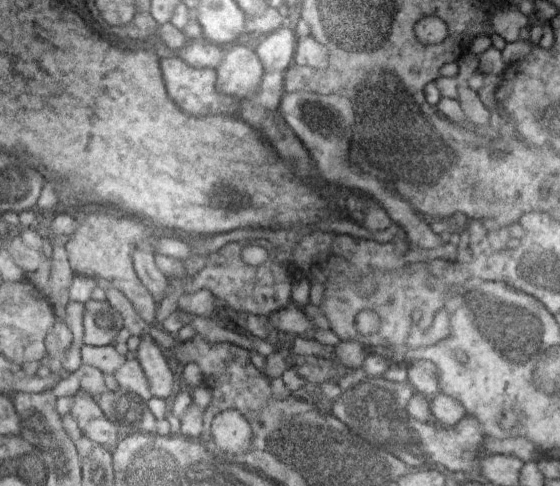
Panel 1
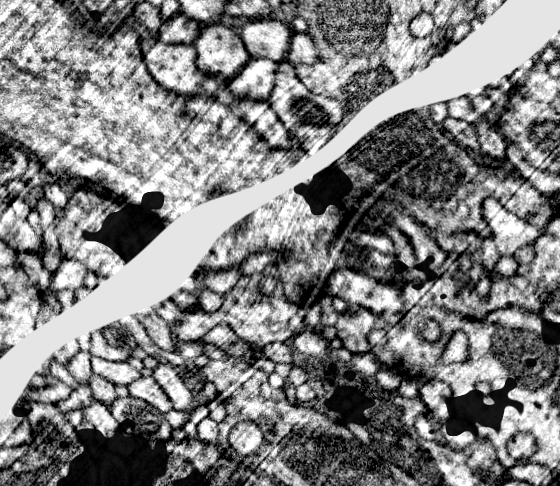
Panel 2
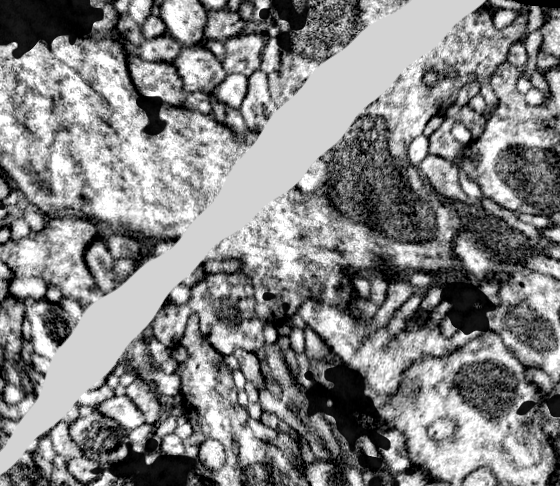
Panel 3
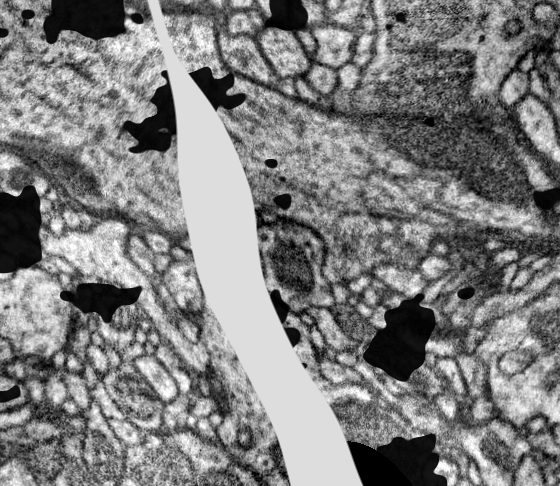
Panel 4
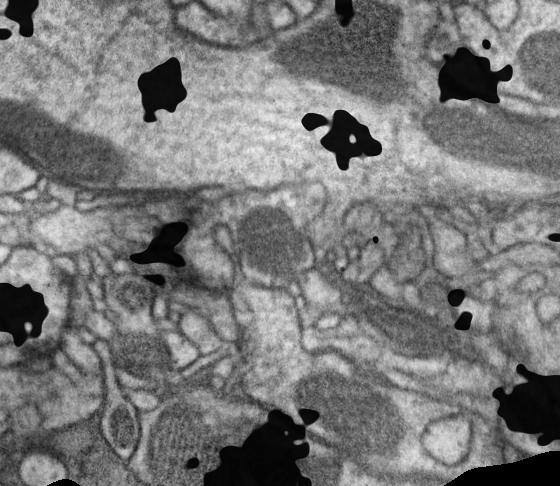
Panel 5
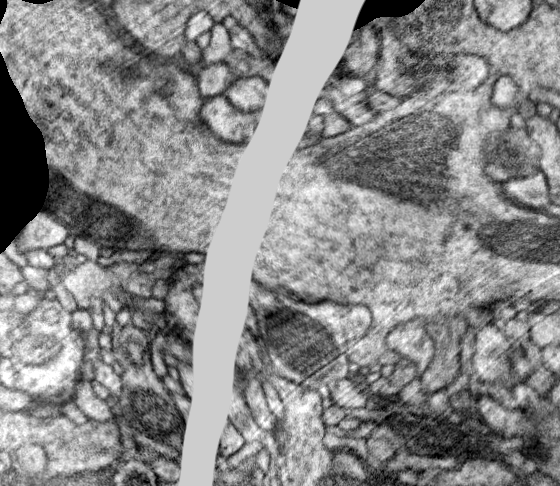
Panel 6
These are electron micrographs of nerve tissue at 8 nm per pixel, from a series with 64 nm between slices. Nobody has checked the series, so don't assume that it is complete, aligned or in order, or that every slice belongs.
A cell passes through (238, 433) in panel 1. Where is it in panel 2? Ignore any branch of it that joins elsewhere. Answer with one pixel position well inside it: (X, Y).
(245, 437)

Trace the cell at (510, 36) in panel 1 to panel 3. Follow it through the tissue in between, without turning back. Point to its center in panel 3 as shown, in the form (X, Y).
(524, 161)

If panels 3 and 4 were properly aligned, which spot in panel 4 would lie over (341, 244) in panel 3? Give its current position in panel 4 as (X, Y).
(413, 193)

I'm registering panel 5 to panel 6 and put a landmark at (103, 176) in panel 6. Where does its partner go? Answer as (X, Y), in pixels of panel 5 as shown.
(88, 105)

